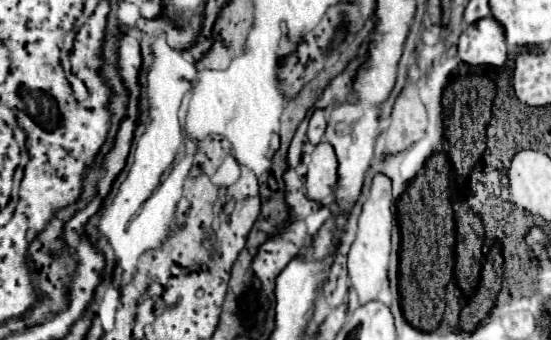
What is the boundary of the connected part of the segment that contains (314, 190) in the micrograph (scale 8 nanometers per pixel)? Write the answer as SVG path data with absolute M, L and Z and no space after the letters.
M319 143L311 155L305 175L305 193L307 199L325 203L337 185L337 159L329 143Z

